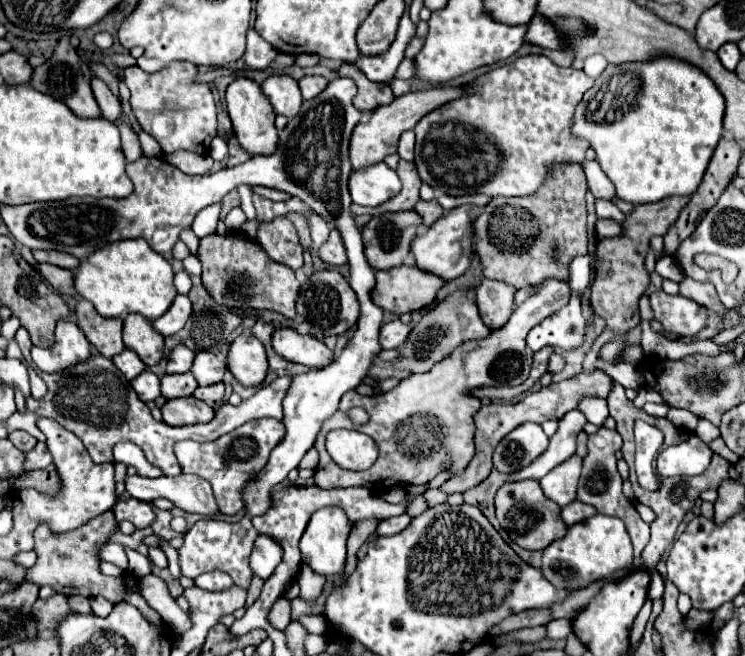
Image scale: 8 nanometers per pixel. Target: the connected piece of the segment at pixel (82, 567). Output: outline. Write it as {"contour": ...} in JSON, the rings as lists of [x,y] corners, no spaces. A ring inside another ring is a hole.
{"contour":[[[112,510],[100,514],[98,518],[90,520],[88,524],[84,524],[82,528],[74,530],[74,532],[66,532],[66,534],[54,534],[48,532],[46,526],[38,526],[38,530],[34,532],[34,552],[38,554],[38,560],[32,568],[26,570],[26,578],[24,582],[32,582],[38,588],[42,586],[52,586],[58,594],[66,594],[66,596],[86,596],[86,598],[94,598],[94,596],[104,596],[108,602],[112,604],[122,604],[124,596],[128,592],[140,592],[140,582],[136,576],[132,574],[124,574],[118,578],[110,578],[100,574],[100,558],[96,556],[96,548],[102,546],[110,534],[116,528],[116,518],[112,514]]]}

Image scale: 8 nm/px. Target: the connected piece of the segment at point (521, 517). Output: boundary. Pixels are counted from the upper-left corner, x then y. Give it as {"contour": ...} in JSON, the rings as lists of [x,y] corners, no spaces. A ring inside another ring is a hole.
{"contour":[[[536,480],[504,484],[496,494],[496,518],[510,538],[526,550],[544,550],[550,542],[562,538],[568,526],[560,518],[560,506],[548,500]]]}

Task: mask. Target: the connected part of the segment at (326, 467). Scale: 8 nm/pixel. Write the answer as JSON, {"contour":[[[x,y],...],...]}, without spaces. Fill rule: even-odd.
{"contour":[[[544,280],[540,290],[528,298],[524,304],[520,304],[510,320],[500,328],[494,330],[488,338],[484,340],[470,340],[464,342],[460,348],[456,348],[450,356],[446,356],[442,362],[438,362],[430,372],[426,374],[412,374],[404,380],[400,380],[400,384],[396,388],[392,388],[390,392],[384,394],[376,394],[376,396],[362,396],[356,390],[350,390],[342,396],[340,400],[340,408],[336,410],[336,414],[332,418],[328,418],[318,434],[316,440],[316,450],[320,454],[320,464],[314,470],[314,484],[320,488],[346,488],[346,486],[364,486],[374,494],[382,494],[384,490],[388,490],[394,484],[426,484],[430,482],[434,476],[442,474],[442,472],[452,472],[452,474],[460,474],[464,472],[464,468],[470,464],[470,460],[476,454],[476,446],[474,446],[474,414],[480,410],[480,398],[476,398],[474,394],[470,394],[474,388],[480,386],[504,386],[506,380],[526,380],[530,374],[530,364],[526,360],[526,334],[540,324],[544,318],[552,316],[554,312],[558,312],[562,306],[566,306],[570,300],[570,288],[568,282],[560,282],[560,280]],[[352,408],[362,408],[368,412],[370,420],[366,424],[354,424],[348,416],[348,412]],[[334,428],[360,428],[360,432],[368,434],[376,446],[378,446],[378,460],[362,472],[354,472],[354,470],[344,470],[340,466],[336,466],[332,462],[332,458],[328,456],[326,448],[324,448],[324,438],[326,432],[334,430]],[[444,462],[450,462],[448,468],[442,468]]]}

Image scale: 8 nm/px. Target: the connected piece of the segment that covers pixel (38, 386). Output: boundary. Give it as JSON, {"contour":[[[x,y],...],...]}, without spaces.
{"contour":[[[28,366],[28,374],[30,374],[30,388],[32,388],[32,396],[34,398],[42,398],[46,394],[46,384],[38,378],[38,374]]]}

